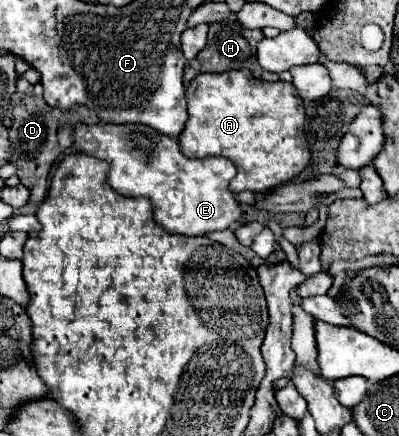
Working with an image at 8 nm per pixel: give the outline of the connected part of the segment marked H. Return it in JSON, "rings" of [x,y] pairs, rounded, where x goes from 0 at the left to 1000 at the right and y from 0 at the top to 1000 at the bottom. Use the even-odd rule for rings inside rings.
{"rings":[[[571,44],[556,53],[531,53],[526,71],[521,71],[521,103],[496,124],[491,135],[466,144],[461,158],[461,190],[476,190],[481,177],[491,177],[506,163],[534,165],[571,163],[571,158],[627,158],[637,177],[652,181],[672,181],[672,186],[697,186],[702,177],[672,163],[657,163],[647,140],[642,140],[642,103],[647,94],[662,89],[662,76],[652,67],[612,67],[607,57],[596,57],[591,44]],[[536,154],[536,158],[521,158]]]}

